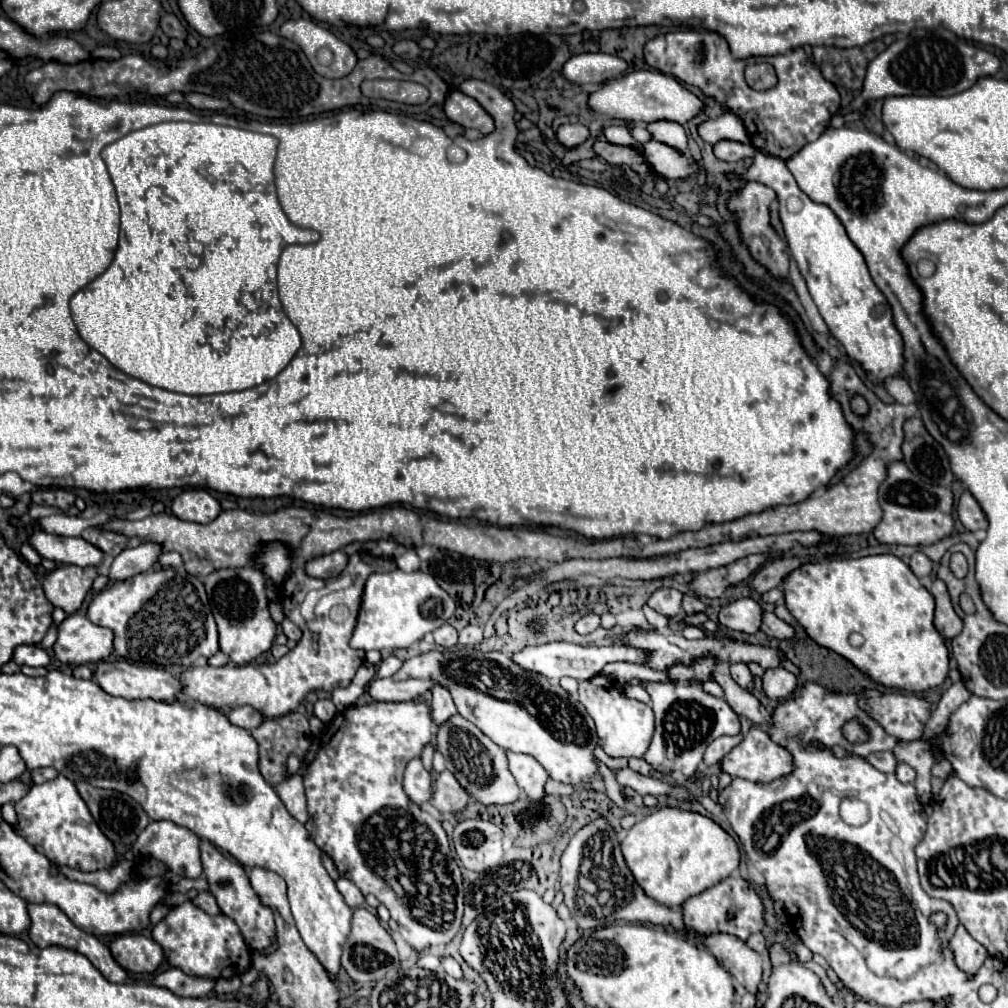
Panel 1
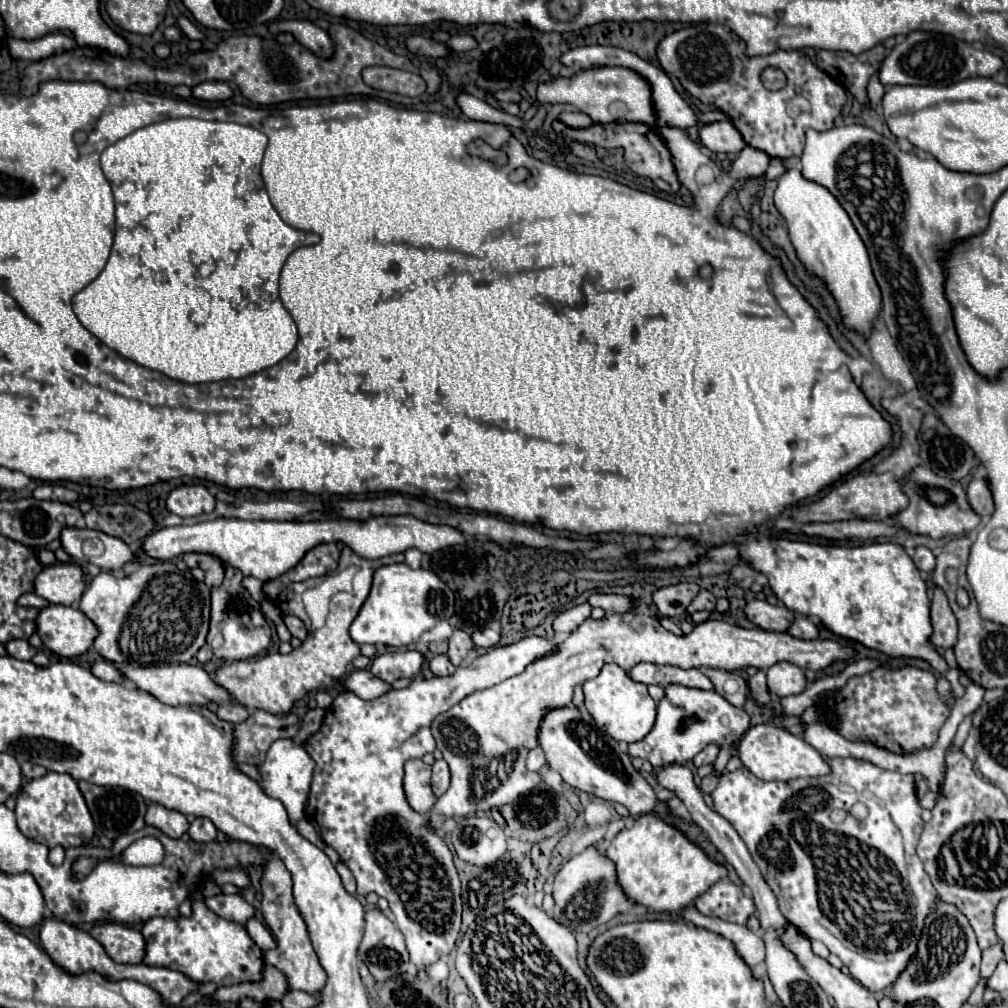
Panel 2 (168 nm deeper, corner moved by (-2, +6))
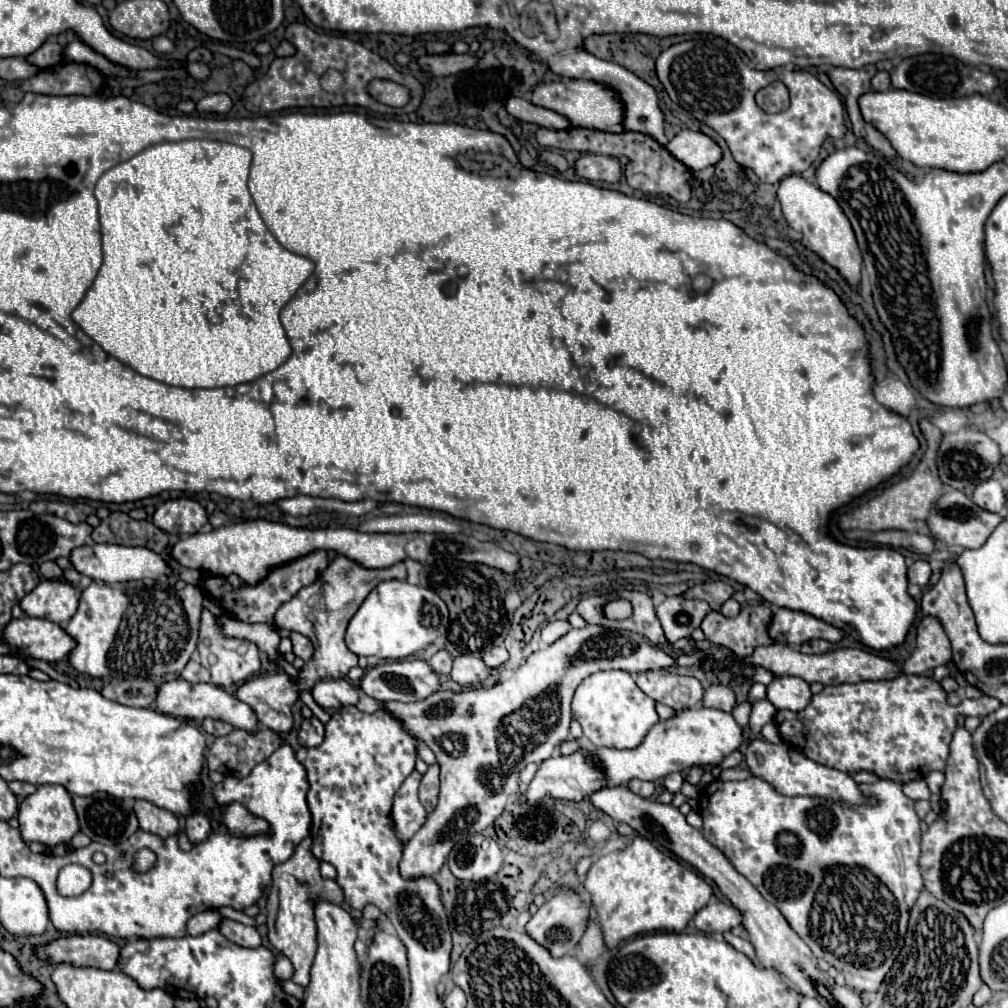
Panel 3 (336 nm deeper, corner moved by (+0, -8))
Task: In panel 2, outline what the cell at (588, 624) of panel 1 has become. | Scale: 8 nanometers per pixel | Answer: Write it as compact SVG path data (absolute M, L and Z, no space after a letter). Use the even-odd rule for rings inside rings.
M583 603L583 605L571 607L571 609L563 611L563 613L559 613L559 615L555 617L555 621L553 621L555 637L557 637L557 635L565 637L565 635L573 633L573 631L581 625L581 621L589 619L589 613L591 613L591 605L589 605L589 603Z

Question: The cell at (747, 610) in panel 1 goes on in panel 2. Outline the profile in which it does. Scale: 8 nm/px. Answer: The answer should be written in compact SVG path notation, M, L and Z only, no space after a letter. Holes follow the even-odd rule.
M761 599L749 601L745 607L745 615L751 623L765 631L787 631L795 619L795 613L785 605L769 605Z

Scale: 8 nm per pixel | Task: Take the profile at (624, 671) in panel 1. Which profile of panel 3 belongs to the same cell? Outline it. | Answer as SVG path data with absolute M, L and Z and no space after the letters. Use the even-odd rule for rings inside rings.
M711 685L707 691L705 691L705 697L703 697L703 703L707 707L713 707L713 709L721 709L721 711L727 711L731 713L733 707L737 705L737 699L735 699L735 693L731 687L725 687L725 685Z

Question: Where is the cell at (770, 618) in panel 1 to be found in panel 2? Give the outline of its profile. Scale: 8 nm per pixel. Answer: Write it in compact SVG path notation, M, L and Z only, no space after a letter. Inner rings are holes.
M795 615L795 621L789 627L789 633L799 639L817 639L819 637L817 625L809 617L803 617L803 615Z

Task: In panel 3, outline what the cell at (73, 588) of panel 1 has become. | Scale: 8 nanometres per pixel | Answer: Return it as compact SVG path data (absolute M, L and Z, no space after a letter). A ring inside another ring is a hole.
M43 579L31 595L23 597L23 603L19 605L29 617L43 617L65 627L77 611L79 593L63 579Z

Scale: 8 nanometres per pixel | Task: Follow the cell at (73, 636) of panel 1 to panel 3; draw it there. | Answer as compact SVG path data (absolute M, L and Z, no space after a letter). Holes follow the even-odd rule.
M23 617L7 625L7 643L17 647L23 655L43 659L49 663L67 661L77 641L57 623L49 619Z

